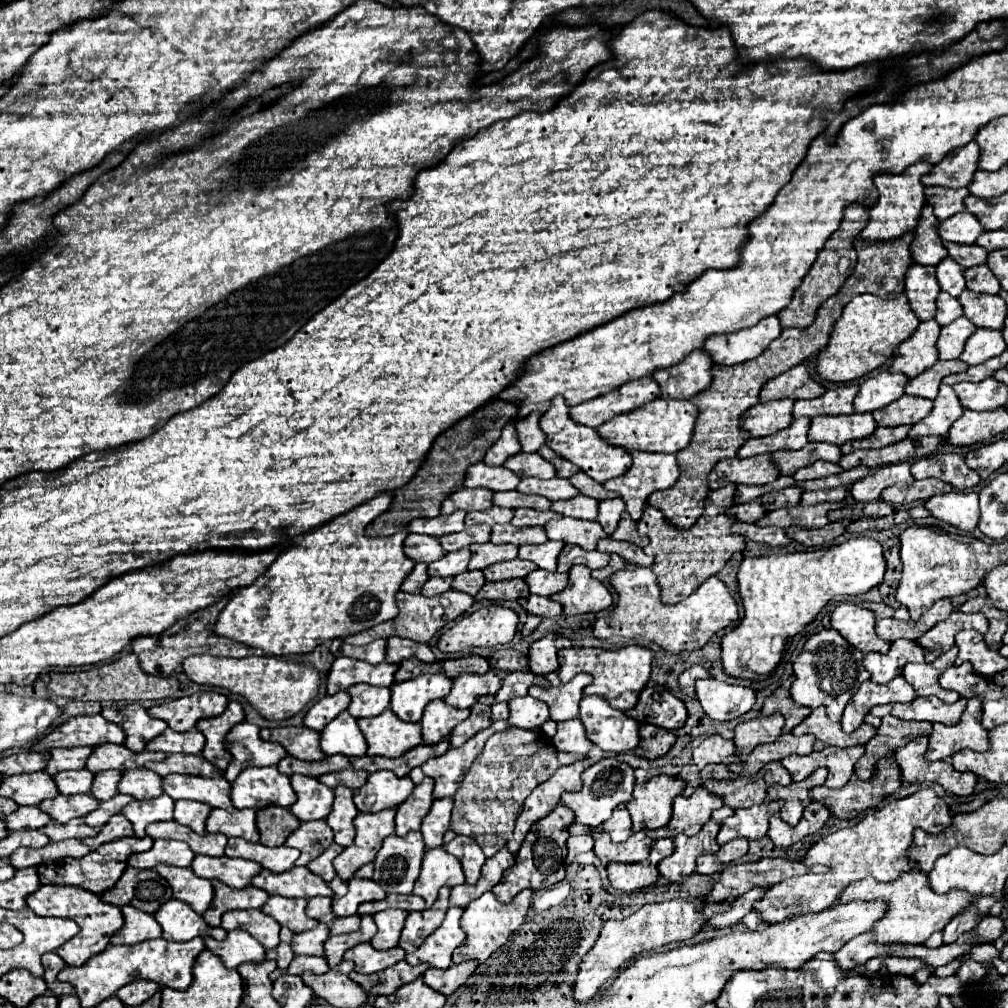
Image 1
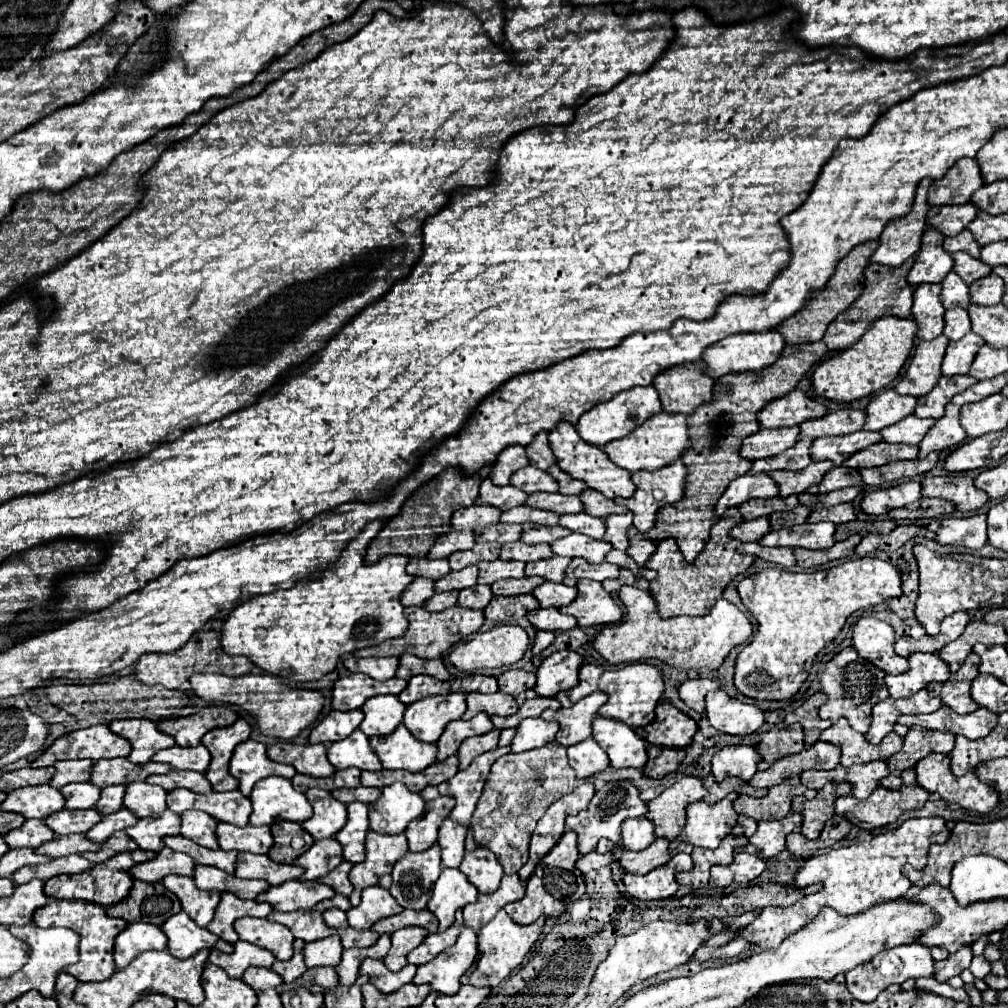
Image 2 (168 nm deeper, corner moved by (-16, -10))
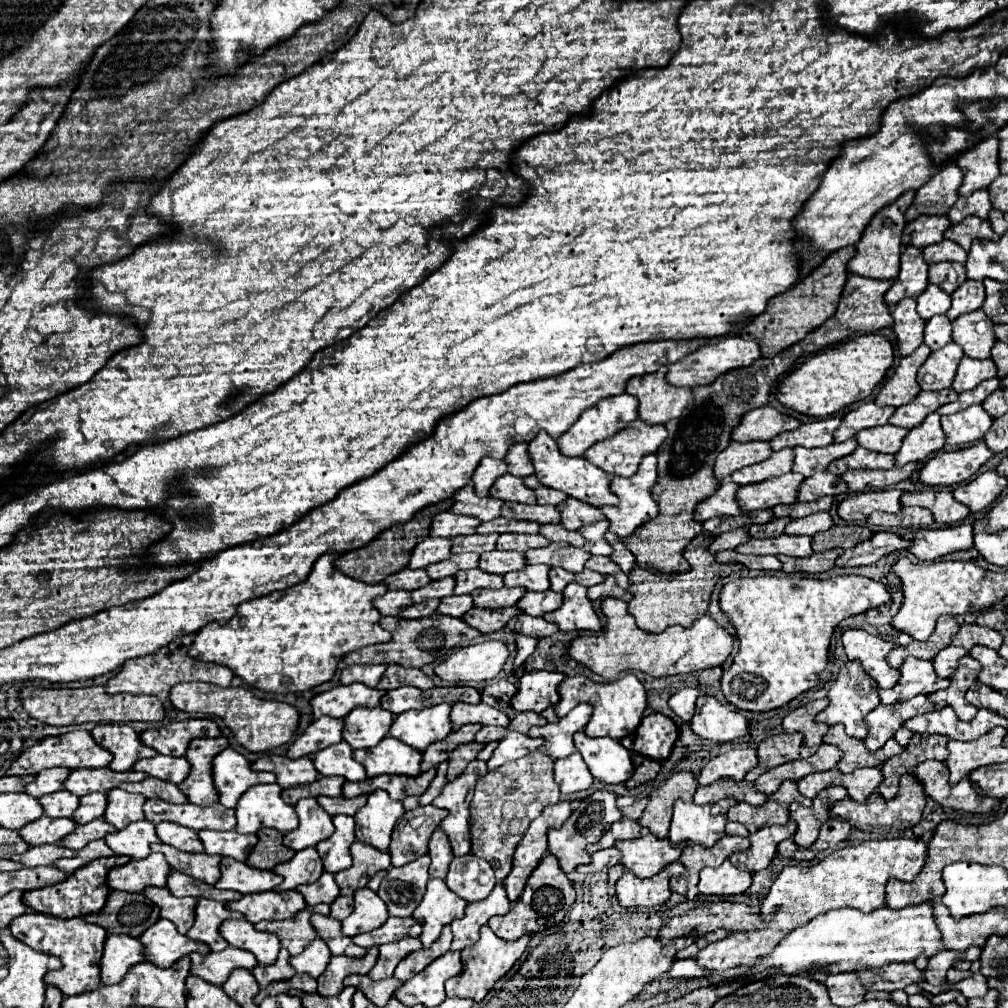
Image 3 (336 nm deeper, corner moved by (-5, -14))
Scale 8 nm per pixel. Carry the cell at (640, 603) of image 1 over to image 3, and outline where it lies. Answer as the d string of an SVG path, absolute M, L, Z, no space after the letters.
M605 598L601 604L605 614L605 628L591 636L579 636L571 642L571 656L607 680L613 680L623 670L641 670L655 678L697 672L721 666L731 654L735 642L733 636L709 614L697 618L691 628L669 626L661 634L651 634L635 624L635 618L627 612L627 606L629 604L625 600Z

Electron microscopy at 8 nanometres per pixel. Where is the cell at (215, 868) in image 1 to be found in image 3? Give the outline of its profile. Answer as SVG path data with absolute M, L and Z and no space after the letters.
M177 870L171 872L171 876L167 880L167 888L179 898L181 896L195 896L195 898L209 898L209 900L217 900L217 902L231 902L231 900L239 900L243 896L241 892L219 890L215 886L209 886L209 884L195 880L189 874L181 874Z

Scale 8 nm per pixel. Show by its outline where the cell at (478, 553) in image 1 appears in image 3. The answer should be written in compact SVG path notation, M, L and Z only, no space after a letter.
M481 568L461 570L455 574L455 594L471 594L475 588L503 588L503 578L483 572Z

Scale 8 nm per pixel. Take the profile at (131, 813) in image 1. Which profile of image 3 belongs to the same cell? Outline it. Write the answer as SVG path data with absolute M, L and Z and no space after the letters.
M139 820L127 828L105 836L105 842L115 854L125 854L131 858L147 858L151 854L149 844L159 842L155 824L149 820Z

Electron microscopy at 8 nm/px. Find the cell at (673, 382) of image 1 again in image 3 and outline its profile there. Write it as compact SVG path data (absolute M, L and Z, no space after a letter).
M667 366L653 374L635 376L629 380L629 394L639 398L639 418L647 424L667 424L679 418L687 406L693 404L691 388L677 388L667 382Z

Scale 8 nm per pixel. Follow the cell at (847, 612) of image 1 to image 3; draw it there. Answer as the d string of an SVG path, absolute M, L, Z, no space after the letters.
M845 630L843 636L845 654L849 660L859 660L863 670L879 684L879 688L891 688L899 680L899 670L887 664L887 652L893 648L893 642L869 634L865 630Z

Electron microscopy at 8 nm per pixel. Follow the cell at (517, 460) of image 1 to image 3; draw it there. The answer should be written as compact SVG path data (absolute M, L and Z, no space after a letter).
M503 474L501 478L497 478L497 482L489 492L493 498L505 500L505 502L523 502L523 504L537 502L535 492L523 484L523 478L513 474Z

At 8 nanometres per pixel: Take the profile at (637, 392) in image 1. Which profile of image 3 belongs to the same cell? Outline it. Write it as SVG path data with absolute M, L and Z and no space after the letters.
M619 394L619 396L613 396L613 398L599 400L595 406L585 410L563 436L557 438L559 450L565 456L583 456L585 450L591 448L593 444L597 444L605 438L611 438L613 434L627 428L637 418L637 408L639 408L639 400L635 396L629 396L629 394Z

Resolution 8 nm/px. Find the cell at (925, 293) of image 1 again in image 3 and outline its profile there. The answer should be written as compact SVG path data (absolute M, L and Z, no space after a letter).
M903 298L897 304L897 308L891 312L895 318L893 330L897 334L901 356L909 356L915 348L919 348L923 344L925 320L917 314L915 308L917 308L915 298Z

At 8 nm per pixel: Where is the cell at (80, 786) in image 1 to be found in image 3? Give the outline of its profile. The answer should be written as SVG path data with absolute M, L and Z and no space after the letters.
M59 790L59 792L51 792L43 798L39 798L45 816L49 818L71 818L75 814L75 810L79 808L79 796L67 792L67 790Z

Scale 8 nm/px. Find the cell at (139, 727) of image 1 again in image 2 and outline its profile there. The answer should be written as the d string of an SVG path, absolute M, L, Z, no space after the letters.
M140 718L114 720L110 724L110 730L130 742L132 752L130 752L128 760L132 764L150 762L152 754L156 754L158 750L164 750L164 748L172 748L176 744L174 738L160 732L152 720L140 720Z

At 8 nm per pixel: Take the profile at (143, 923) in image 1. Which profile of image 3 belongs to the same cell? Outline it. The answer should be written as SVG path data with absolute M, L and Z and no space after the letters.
M111 934L105 940L105 952L101 960L101 982L103 984L117 984L123 980L127 970L145 960L143 954L145 946L139 938L127 934Z

